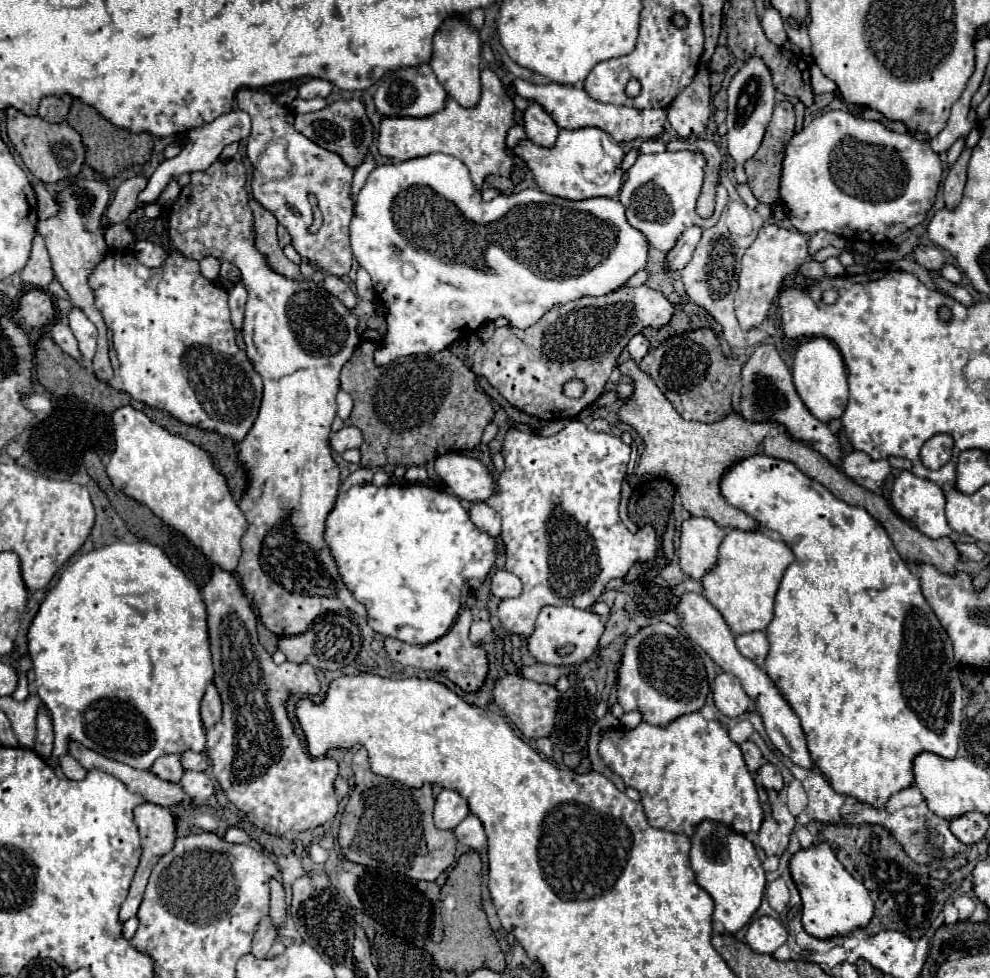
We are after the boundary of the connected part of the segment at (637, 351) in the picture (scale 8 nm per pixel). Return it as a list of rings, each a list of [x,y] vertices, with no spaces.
[[[636,334],[630,342],[628,342],[628,346],[626,346],[626,350],[630,352],[630,356],[632,356],[632,360],[638,364],[644,356],[646,356],[646,352],[648,352],[648,340],[646,340],[646,336],[644,334]]]

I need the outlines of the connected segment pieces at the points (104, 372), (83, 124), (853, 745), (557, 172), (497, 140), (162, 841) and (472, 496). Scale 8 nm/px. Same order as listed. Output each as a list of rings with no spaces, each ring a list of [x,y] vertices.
[[[78,176],[70,186],[62,190],[60,196],[56,196],[56,200],[62,206],[62,210],[56,216],[38,222],[38,234],[46,240],[46,248],[52,260],[52,270],[60,280],[62,288],[68,292],[70,302],[76,308],[80,308],[88,316],[88,320],[98,328],[98,352],[92,360],[92,367],[98,379],[110,382],[114,376],[114,370],[108,354],[107,327],[102,320],[100,310],[94,304],[94,290],[88,284],[88,276],[94,272],[94,268],[98,266],[98,262],[104,258],[108,250],[104,242],[104,228],[102,228],[102,214],[110,202],[108,186],[102,180],[86,180]]]
[[[80,100],[72,102],[72,108],[70,108],[66,122],[72,128],[76,128],[76,132],[82,136],[82,142],[84,142],[84,148],[86,148],[86,164],[94,172],[102,174],[104,178],[114,178],[120,172],[124,172],[126,168],[130,168],[134,164],[146,164],[150,160],[150,154],[152,154],[152,148],[154,148],[150,134],[146,134],[146,132],[132,134],[128,130],[116,128],[114,124],[104,120],[92,106],[82,104]]]
[[[754,454],[748,458],[738,460],[734,466],[730,466],[722,478],[720,478],[720,494],[738,510],[746,512],[752,516],[762,528],[774,530],[782,536],[782,540],[788,544],[788,548],[794,552],[794,562],[786,568],[780,588],[776,592],[776,602],[774,602],[774,618],[766,628],[766,636],[770,642],[770,652],[764,660],[764,670],[774,682],[774,686],[780,690],[780,694],[786,698],[790,708],[796,712],[800,718],[802,730],[808,740],[808,748],[812,752],[812,758],[818,764],[818,770],[832,780],[832,788],[836,792],[848,792],[850,796],[858,798],[860,802],[872,804],[872,806],[884,806],[888,798],[910,786],[912,784],[912,756],[916,752],[936,752],[938,756],[956,756],[958,750],[958,740],[960,740],[960,722],[962,722],[962,682],[960,682],[960,672],[954,662],[954,650],[948,634],[940,626],[936,614],[928,606],[928,602],[922,596],[920,590],[920,580],[910,572],[906,562],[900,558],[898,550],[894,548],[890,536],[882,528],[882,524],[868,514],[864,508],[850,506],[836,498],[832,492],[828,492],[822,484],[800,472],[792,462],[766,456],[766,454]]]
[[[600,128],[560,130],[556,144],[550,148],[538,146],[530,140],[520,140],[516,148],[512,148],[512,152],[524,160],[538,188],[548,194],[568,200],[586,200],[596,196],[616,198],[620,192],[622,172],[618,168],[624,150],[618,146],[618,142],[612,140],[612,136],[608,136]]]
[[[482,68],[482,94],[476,106],[464,108],[452,96],[446,98],[446,104],[440,112],[412,118],[412,116],[382,116],[380,134],[378,134],[378,152],[396,162],[404,162],[416,156],[426,156],[428,152],[444,152],[460,158],[472,176],[476,188],[482,186],[484,178],[490,174],[510,176],[514,162],[506,148],[506,132],[514,124],[514,104],[508,96],[500,76],[492,68]]]
[[[144,802],[142,806],[138,806],[134,810],[134,822],[138,826],[138,832],[140,832],[140,842],[142,842],[142,858],[140,858],[140,866],[134,874],[134,880],[132,880],[132,886],[130,886],[130,894],[126,898],[126,902],[122,904],[120,908],[120,914],[118,914],[118,920],[120,922],[126,922],[130,918],[136,916],[138,912],[138,906],[140,906],[140,900],[144,896],[144,888],[146,888],[146,882],[148,882],[148,876],[152,872],[152,868],[156,866],[156,862],[160,860],[160,856],[168,854],[172,850],[172,844],[174,844],[174,838],[176,838],[176,826],[174,826],[174,816],[168,808],[164,806],[158,806],[158,804],[148,804]]]
[[[450,452],[436,458],[434,470],[438,478],[462,500],[484,502],[494,492],[492,474],[476,458]]]

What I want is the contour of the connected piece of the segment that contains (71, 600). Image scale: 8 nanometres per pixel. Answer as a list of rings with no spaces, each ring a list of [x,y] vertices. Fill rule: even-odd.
[[[132,535],[127,539],[116,540],[108,546],[96,548],[88,554],[82,554],[74,564],[70,564],[64,570],[58,584],[48,592],[46,600],[40,604],[40,610],[28,628],[27,644],[27,654],[36,672],[38,696],[46,704],[46,708],[52,712],[52,724],[54,724],[54,734],[56,734],[56,742],[54,742],[56,754],[66,754],[68,740],[76,740],[84,744],[86,748],[100,752],[106,758],[118,760],[138,770],[148,770],[154,764],[154,760],[160,756],[182,754],[186,750],[194,750],[194,752],[204,750],[206,734],[200,720],[200,700],[204,696],[204,688],[214,676],[210,648],[208,648],[206,608],[204,608],[200,590],[196,588],[196,584],[188,580],[186,574],[180,568],[176,568],[158,546],[148,544]]]

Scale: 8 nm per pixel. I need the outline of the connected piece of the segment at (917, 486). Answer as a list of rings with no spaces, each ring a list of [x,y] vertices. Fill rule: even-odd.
[[[904,470],[900,472],[900,476],[896,478],[894,482],[894,488],[892,488],[892,494],[890,494],[890,500],[892,500],[892,506],[896,508],[896,512],[910,520],[916,528],[920,528],[920,532],[924,532],[926,536],[932,536],[932,538],[942,538],[942,536],[948,536],[956,542],[973,543],[973,538],[956,534],[952,532],[952,528],[948,526],[946,522],[946,516],[944,516],[944,494],[940,490],[938,484],[932,484],[930,480],[926,478],[920,478],[920,476],[914,476],[910,470]]]

